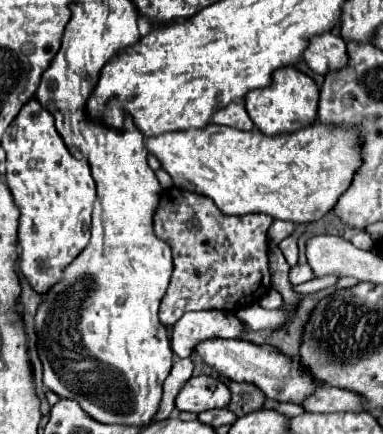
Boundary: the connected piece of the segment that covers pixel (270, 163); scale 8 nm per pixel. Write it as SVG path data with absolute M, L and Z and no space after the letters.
M209 123L205 129L189 129L189 131L171 131L171 133L165 133L165 135L153 135L153 137L145 137L145 145L149 149L149 153L153 153L159 161L161 161L161 167L171 175L173 183L185 191L193 191L193 193L201 193L209 199L213 199L213 203L221 209L221 213L225 215L245 215L245 213L265 213L265 215L271 215L273 219L285 219L285 221L291 221L291 223L307 223L307 221L313 221L313 219L319 219L323 217L339 199L339 195L349 187L351 179L353 179L353 173L357 171L357 167L361 165L361 155L359 155L359 143L357 143L359 135L349 131L349 129L343 129L343 127L327 127L327 125L321 125L321 123L313 123L305 129L299 129L295 133L289 133L289 135L275 135L275 137L267 137L263 135L259 129L253 129L253 131L239 131L239 129L231 129L231 127L225 127L225 125L213 125Z

